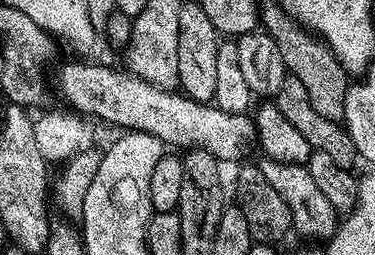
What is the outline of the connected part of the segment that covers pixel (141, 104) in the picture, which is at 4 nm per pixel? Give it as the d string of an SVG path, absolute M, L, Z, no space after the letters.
M75 60L79 62L69 62L63 65L55 76L55 86L60 96L70 105L72 111L78 115L86 117L97 117L111 124L115 124L120 129L128 130L134 133L143 133L157 136L171 148L179 150L188 150L195 147L209 152L220 162L238 163L242 161L251 146L254 147L258 134L255 130L254 119L248 114L227 113L217 108L213 104L193 101L186 95L178 91L149 84L148 81L141 80L139 77L131 74L130 71L97 64L89 64L87 60Z

